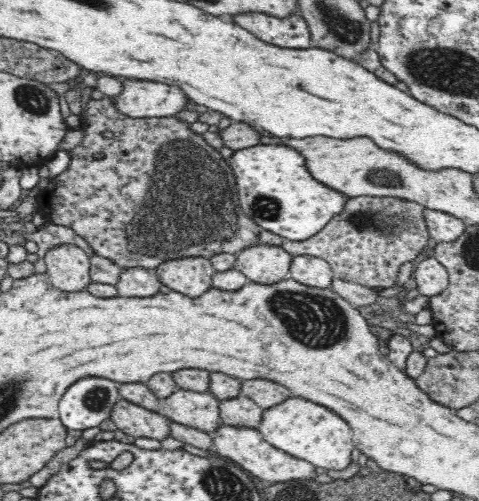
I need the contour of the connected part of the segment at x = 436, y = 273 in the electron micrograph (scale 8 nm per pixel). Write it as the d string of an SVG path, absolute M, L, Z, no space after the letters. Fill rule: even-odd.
M435 257L421 261L413 277L419 294L429 298L440 295L448 287L448 271Z

